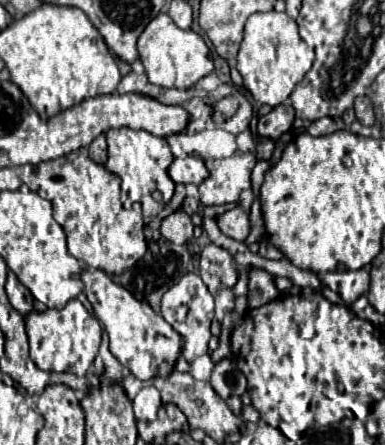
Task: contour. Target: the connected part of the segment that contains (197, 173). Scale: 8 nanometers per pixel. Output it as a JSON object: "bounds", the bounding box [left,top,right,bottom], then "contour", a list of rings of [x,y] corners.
{"bounds":[169,156,207,184],"contour":[[[199,156],[175,158],[169,166],[169,176],[175,184],[199,184],[207,178],[207,168]]]}

